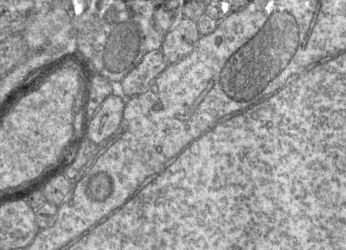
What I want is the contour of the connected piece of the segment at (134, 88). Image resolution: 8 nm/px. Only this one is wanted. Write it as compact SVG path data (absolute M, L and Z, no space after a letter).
M161 49L147 53L120 81L123 97L130 98L145 92L168 65Z

